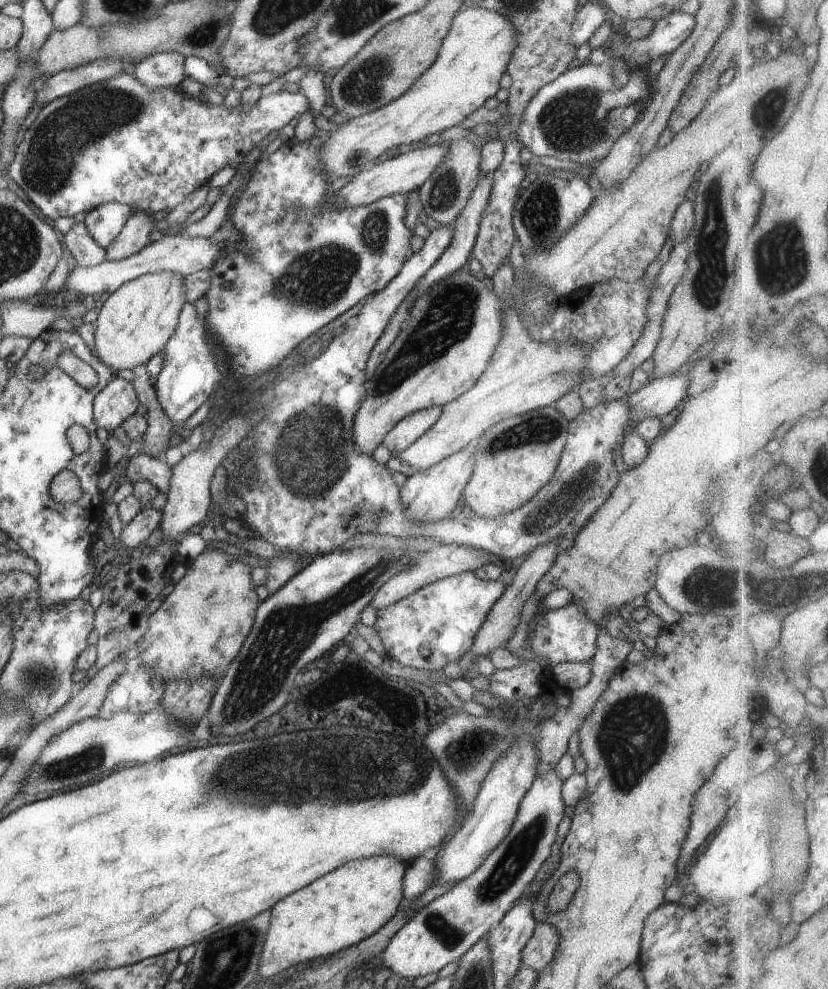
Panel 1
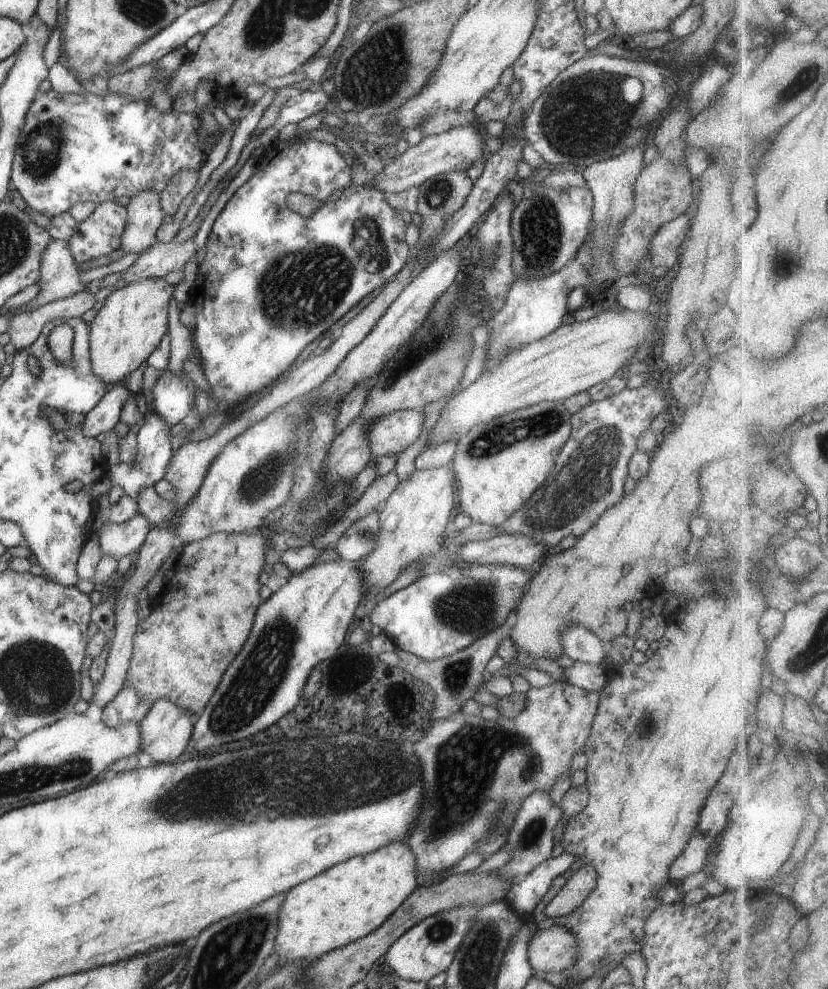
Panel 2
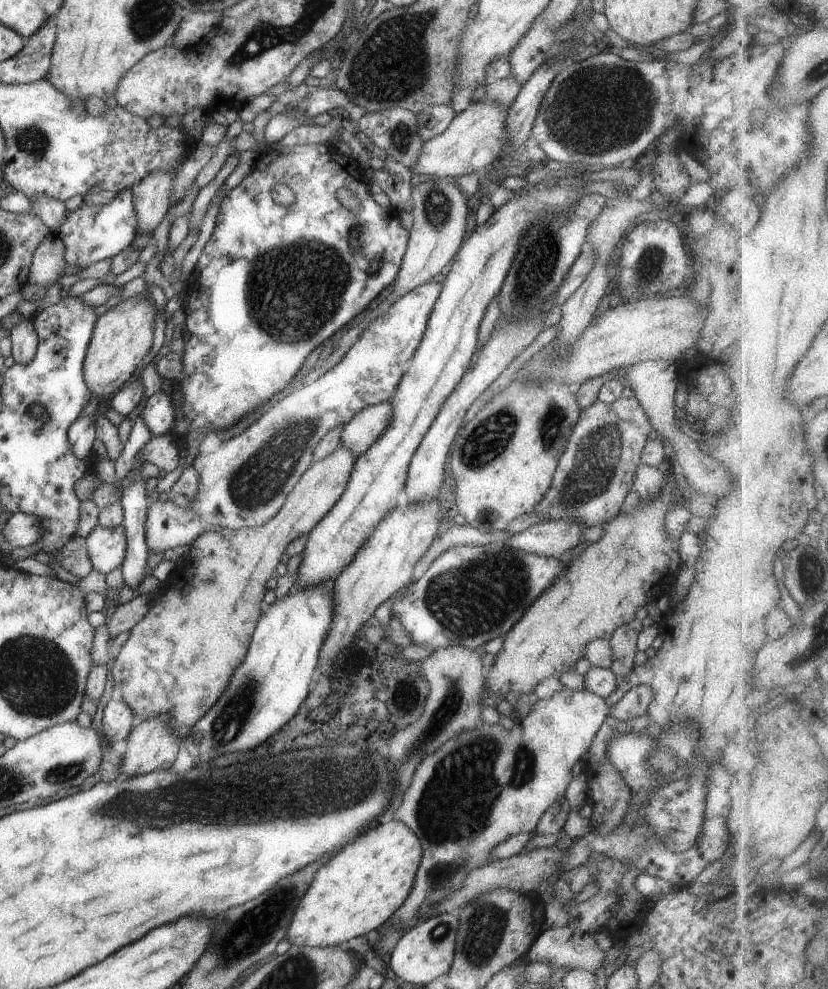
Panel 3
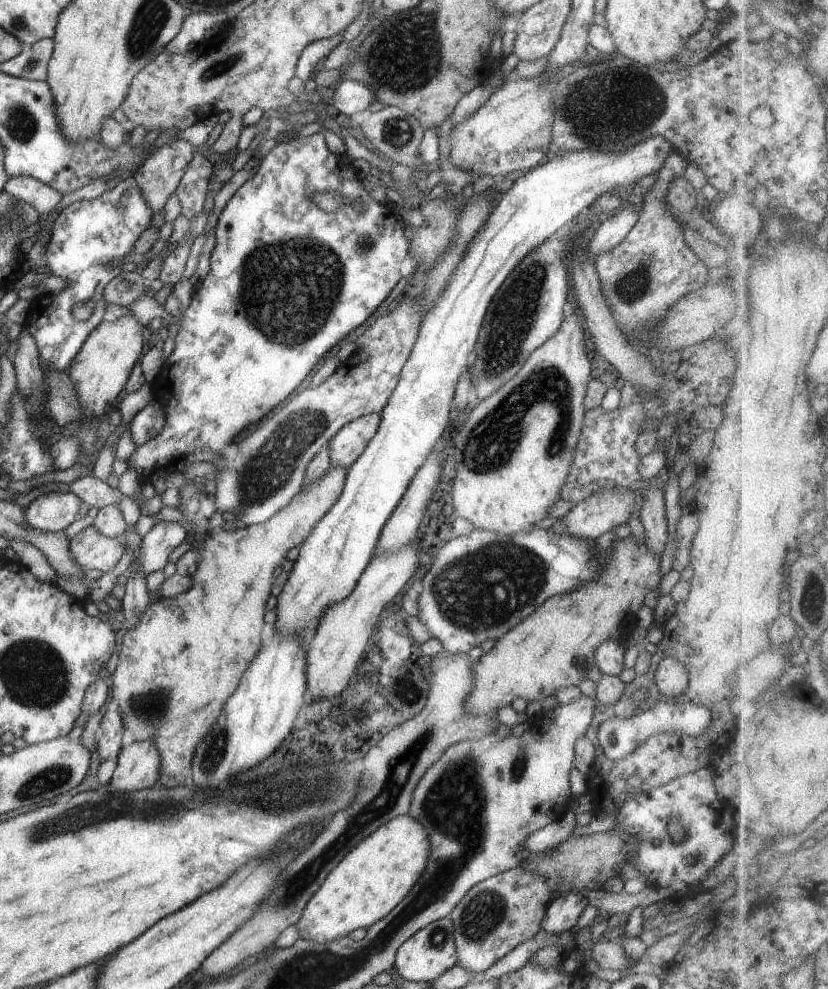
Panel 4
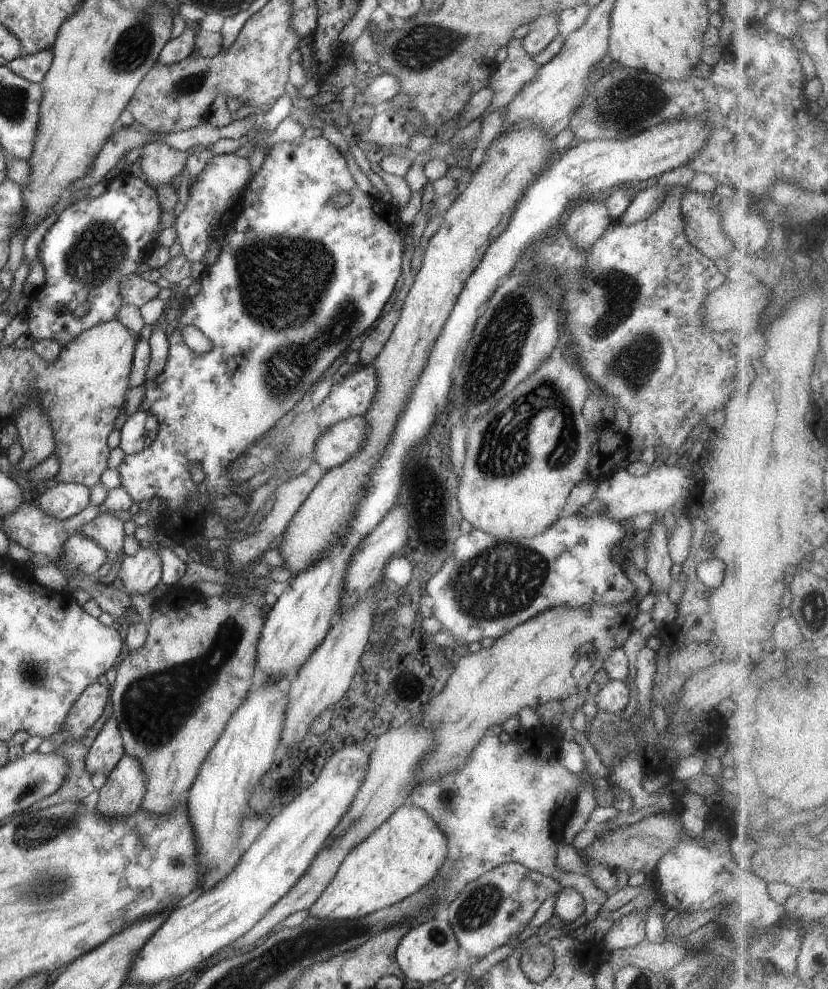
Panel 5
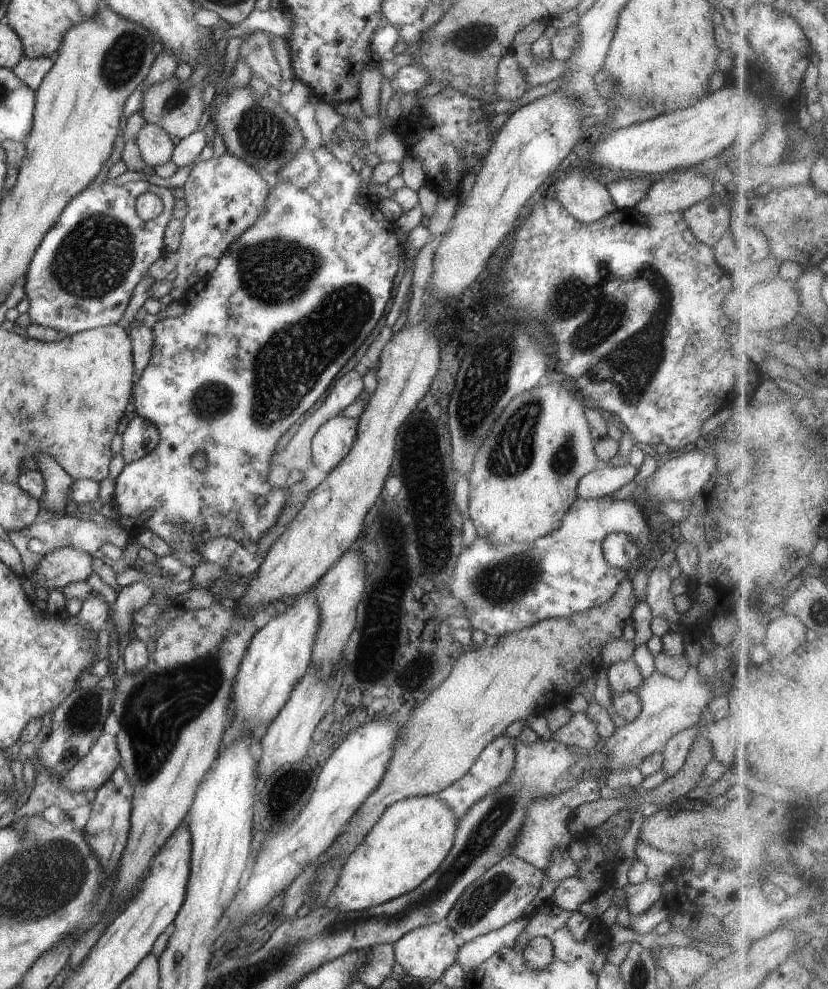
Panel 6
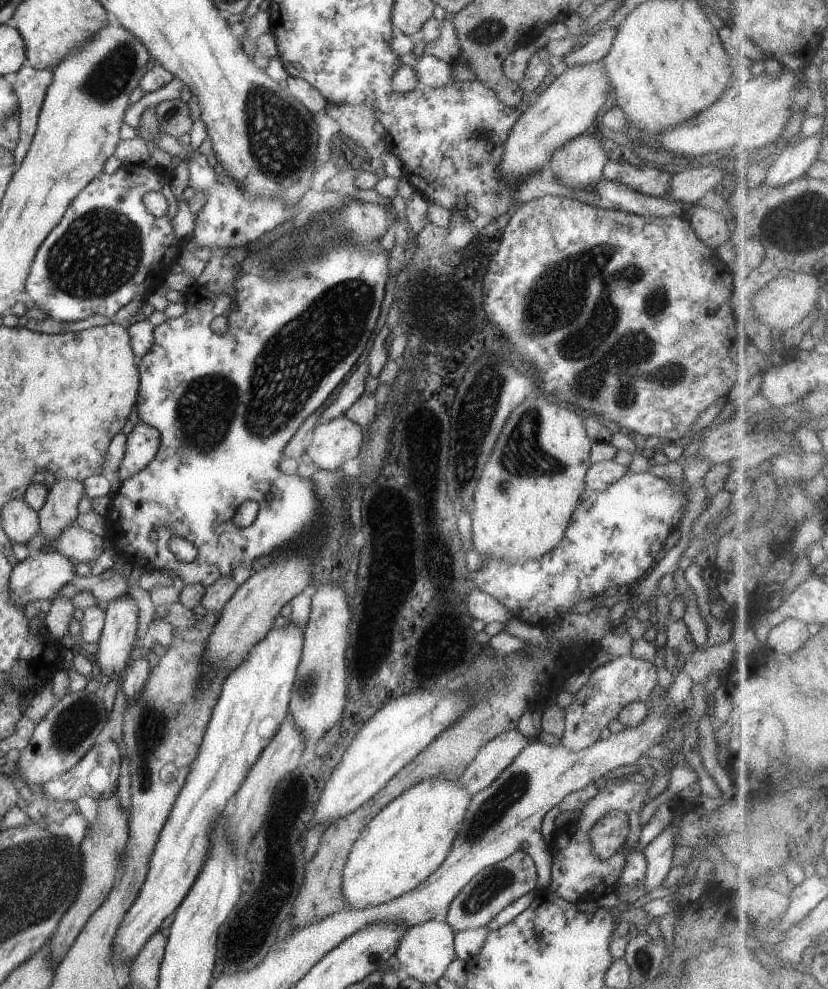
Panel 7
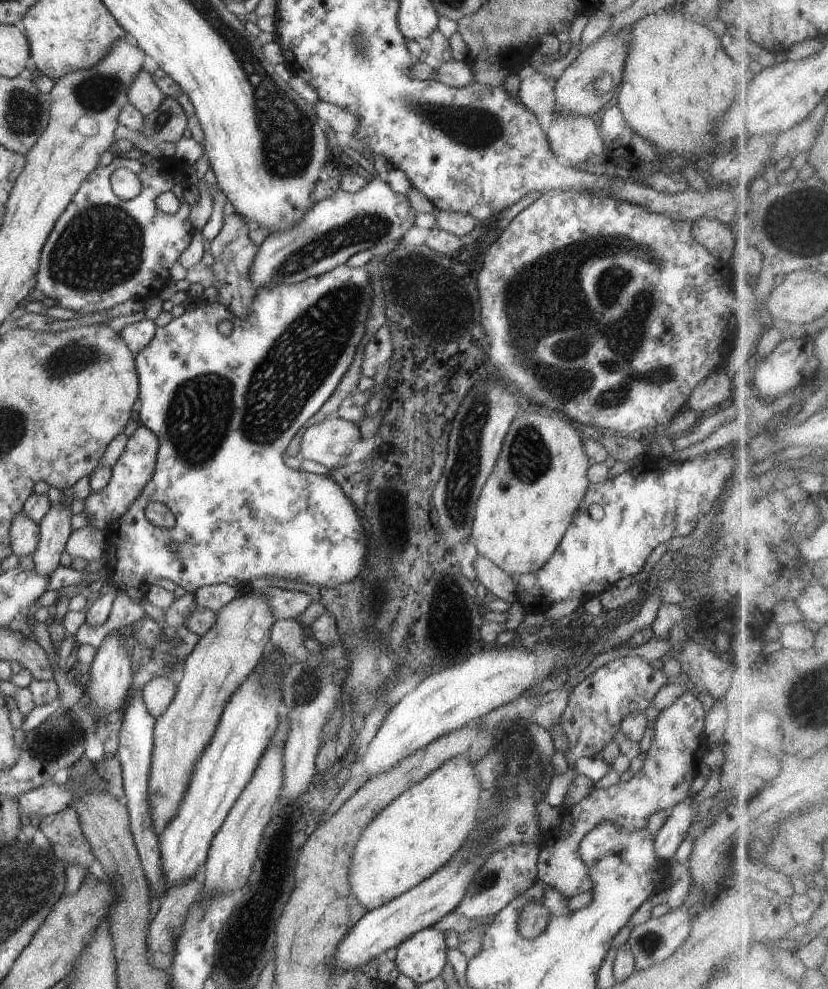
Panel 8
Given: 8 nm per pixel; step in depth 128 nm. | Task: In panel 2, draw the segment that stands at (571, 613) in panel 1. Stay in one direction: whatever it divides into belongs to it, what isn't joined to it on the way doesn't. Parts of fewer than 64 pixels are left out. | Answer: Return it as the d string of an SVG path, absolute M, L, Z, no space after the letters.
M570 625L562 633L563 654L568 658L591 665L600 665L607 658L607 645L585 626Z

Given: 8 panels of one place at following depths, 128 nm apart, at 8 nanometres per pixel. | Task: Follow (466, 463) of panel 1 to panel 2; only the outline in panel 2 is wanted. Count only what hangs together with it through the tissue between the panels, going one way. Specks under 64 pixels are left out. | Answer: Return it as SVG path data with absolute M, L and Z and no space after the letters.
M452 463L429 470L416 470L410 480L399 484L381 505L375 547L357 562L365 587L361 608L421 557L441 550L440 535L448 528L446 524L450 522L454 510L454 485L457 486L457 478Z

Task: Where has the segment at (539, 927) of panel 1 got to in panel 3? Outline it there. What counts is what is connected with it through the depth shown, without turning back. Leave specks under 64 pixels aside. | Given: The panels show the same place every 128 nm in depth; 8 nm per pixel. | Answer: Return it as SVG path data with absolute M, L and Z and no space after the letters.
M568 927L544 928L526 954L527 961L550 961L555 970L561 966L580 967L593 973L606 960L606 951L600 948L594 934Z

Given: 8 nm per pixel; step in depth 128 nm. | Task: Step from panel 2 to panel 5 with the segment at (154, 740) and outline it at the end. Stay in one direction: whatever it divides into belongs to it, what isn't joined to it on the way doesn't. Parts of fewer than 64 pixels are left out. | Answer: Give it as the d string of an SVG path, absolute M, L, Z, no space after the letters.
M125 754L101 786L95 812L108 819L129 817L140 808L145 786L145 774L140 763Z

